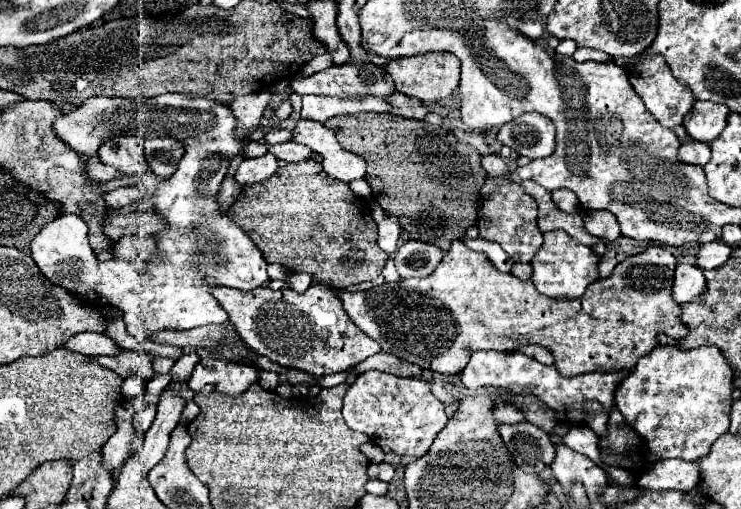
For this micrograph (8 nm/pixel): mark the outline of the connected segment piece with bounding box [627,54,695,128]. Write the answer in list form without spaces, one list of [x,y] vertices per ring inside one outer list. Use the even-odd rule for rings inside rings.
[[[641,54],[639,58],[637,58],[637,62],[635,64],[631,64],[629,68],[627,68],[627,76],[629,76],[629,82],[631,82],[631,86],[635,88],[635,92],[641,96],[641,100],[645,102],[645,106],[647,106],[647,110],[649,112],[653,112],[653,116],[655,116],[655,120],[661,124],[661,126],[665,126],[665,128],[673,128],[673,126],[679,126],[679,124],[683,124],[683,118],[685,118],[685,114],[693,108],[693,104],[695,104],[695,96],[691,94],[691,90],[685,86],[685,84],[681,84],[675,76],[673,76],[673,72],[671,72],[671,68],[667,66],[667,62],[665,62],[665,58],[663,56],[659,56],[659,54]]]

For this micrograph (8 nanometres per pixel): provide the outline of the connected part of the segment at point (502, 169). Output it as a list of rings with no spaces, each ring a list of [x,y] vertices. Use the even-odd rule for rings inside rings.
[[[487,154],[487,156],[483,156],[481,164],[483,164],[483,168],[485,168],[489,178],[503,178],[503,176],[507,176],[507,164],[503,162],[501,156]]]

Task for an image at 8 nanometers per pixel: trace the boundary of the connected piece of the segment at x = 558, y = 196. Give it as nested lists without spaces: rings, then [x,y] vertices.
[[[553,190],[551,196],[553,196],[553,202],[559,204],[559,208],[563,212],[579,212],[581,210],[581,204],[571,190]]]

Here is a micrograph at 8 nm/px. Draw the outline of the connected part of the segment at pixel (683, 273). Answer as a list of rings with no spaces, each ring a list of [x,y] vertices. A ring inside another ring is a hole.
[[[677,264],[675,282],[673,282],[673,298],[679,304],[687,304],[697,300],[701,294],[707,292],[703,270],[693,264]]]

